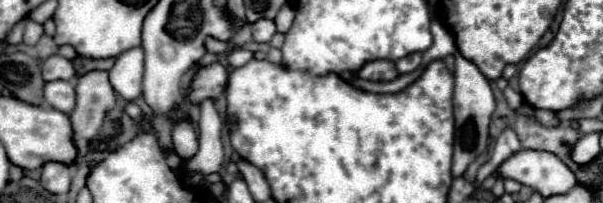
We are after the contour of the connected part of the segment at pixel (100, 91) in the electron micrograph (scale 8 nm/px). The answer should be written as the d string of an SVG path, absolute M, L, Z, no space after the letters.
M89 71L85 75L81 75L77 79L77 105L73 109L73 113L69 115L71 117L71 123L73 123L73 129L75 129L75 143L79 147L79 159L77 163L83 159L83 155L87 153L87 147L89 143L97 137L103 121L105 121L105 115L115 107L115 91L109 83L109 75L107 71Z

